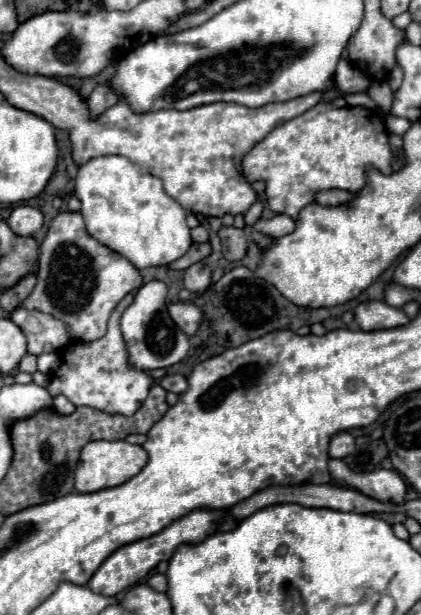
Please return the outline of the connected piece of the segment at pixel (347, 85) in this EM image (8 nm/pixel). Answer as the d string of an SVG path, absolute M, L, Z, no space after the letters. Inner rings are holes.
M340 59L336 71L336 87L346 93L364 93L370 87L370 79L350 61Z

